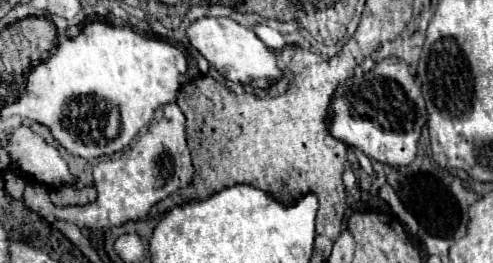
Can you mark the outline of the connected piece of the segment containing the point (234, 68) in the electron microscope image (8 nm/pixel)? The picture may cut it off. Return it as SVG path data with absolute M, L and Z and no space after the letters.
M200 17L186 29L190 45L198 49L202 57L208 59L216 71L228 81L248 83L252 87L268 87L280 79L280 69L276 65L276 55L266 47L252 29L236 23L230 17Z

